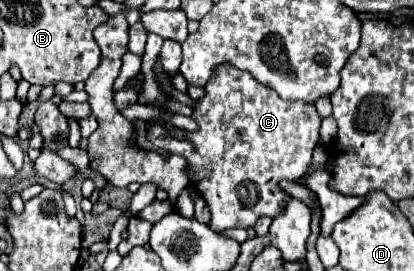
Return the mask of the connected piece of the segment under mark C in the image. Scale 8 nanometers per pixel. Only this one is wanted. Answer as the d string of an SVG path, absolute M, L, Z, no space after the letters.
M228 62L216 66L212 80L206 84L206 94L192 110L192 118L198 122L196 132L184 132L184 138L170 138L168 128L152 122L148 126L148 140L154 148L164 148L170 154L184 156L188 162L188 178L210 206L210 226L218 232L226 228L248 228L254 226L260 216L274 218L280 212L288 194L278 186L278 182L298 180L306 174L312 162L312 150L320 138L322 122L314 104L282 100L276 90L258 82L250 72L238 70Z

